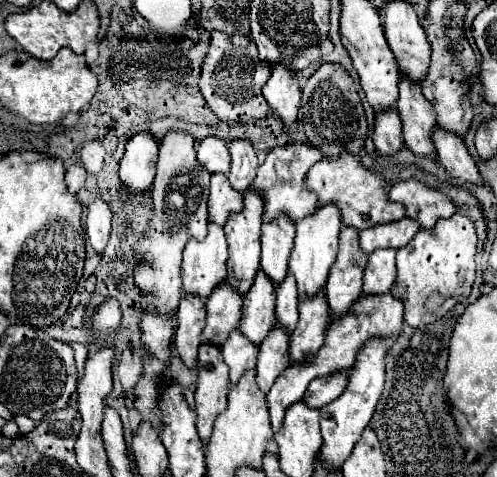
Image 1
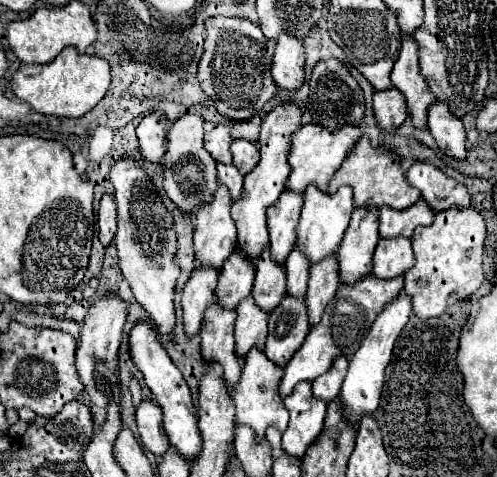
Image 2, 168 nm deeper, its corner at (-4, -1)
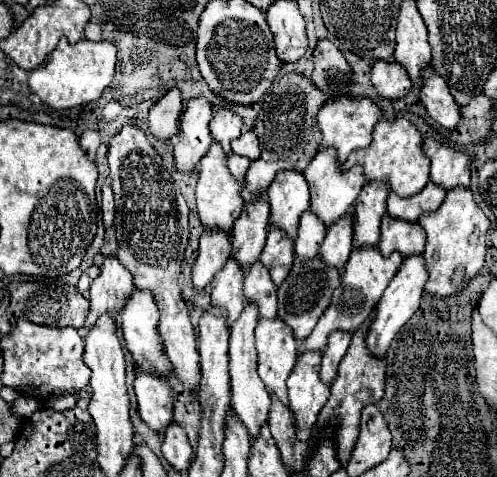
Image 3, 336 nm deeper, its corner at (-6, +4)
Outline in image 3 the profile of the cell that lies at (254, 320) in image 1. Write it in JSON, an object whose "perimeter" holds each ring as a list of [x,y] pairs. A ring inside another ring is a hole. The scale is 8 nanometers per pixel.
{"perimeter":[[[270,225],[268,241],[260,255],[260,261],[264,263],[264,267],[268,267],[272,281],[276,285],[280,285],[286,279],[286,275],[292,267],[292,259],[294,259],[294,239],[290,235],[286,235],[282,229]]]}

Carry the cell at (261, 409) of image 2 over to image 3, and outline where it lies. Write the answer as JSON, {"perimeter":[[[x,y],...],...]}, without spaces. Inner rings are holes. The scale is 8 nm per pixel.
{"perimeter":[[[278,317],[274,319],[260,319],[256,327],[256,349],[258,349],[258,375],[266,383],[270,393],[276,393],[278,399],[288,405],[288,393],[286,393],[286,379],[294,369],[298,349],[292,329]]]}

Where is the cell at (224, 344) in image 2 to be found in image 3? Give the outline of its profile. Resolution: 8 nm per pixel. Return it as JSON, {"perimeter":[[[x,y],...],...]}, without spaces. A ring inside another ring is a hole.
{"perimeter":[[[230,257],[222,271],[210,283],[212,305],[224,307],[228,311],[228,323],[234,323],[240,317],[240,311],[244,309],[246,303],[246,297],[242,293],[244,277],[246,277],[244,269],[236,263],[236,259]]]}

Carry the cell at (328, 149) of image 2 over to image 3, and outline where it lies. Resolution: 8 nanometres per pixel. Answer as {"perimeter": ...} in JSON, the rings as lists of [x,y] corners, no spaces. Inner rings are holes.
{"perimeter":[[[340,95],[338,99],[332,99],[332,101],[324,103],[324,107],[318,111],[316,119],[318,119],[318,127],[320,127],[322,135],[324,135],[320,145],[322,147],[324,145],[336,147],[338,149],[338,161],[344,163],[354,149],[362,149],[362,147],[370,145],[372,129],[380,121],[380,117],[382,117],[382,111],[370,97]]]}

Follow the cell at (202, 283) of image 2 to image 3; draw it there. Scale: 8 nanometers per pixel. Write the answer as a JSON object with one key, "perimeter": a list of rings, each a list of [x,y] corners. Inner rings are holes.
{"perimeter":[[[204,229],[200,235],[198,259],[192,267],[196,289],[204,289],[232,255],[232,233],[220,229]]]}

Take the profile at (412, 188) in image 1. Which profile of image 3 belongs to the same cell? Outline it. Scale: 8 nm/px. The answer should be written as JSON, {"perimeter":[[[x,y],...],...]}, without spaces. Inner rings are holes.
{"perimeter":[[[424,139],[424,151],[432,161],[430,179],[434,183],[440,183],[446,191],[456,185],[470,185],[472,155],[456,151],[436,139]]]}

